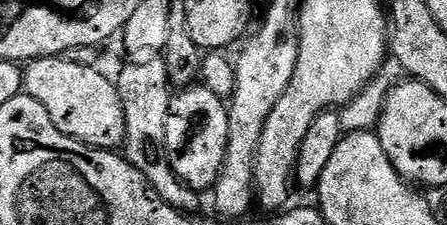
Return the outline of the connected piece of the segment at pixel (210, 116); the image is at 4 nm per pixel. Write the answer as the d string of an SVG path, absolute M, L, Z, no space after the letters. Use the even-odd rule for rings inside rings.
M201 84L179 89L171 97L168 108L168 125L164 128L168 143L168 160L174 169L174 175L186 183L195 192L209 191L222 171L226 145L228 144L228 106L216 92L208 92L208 88Z

